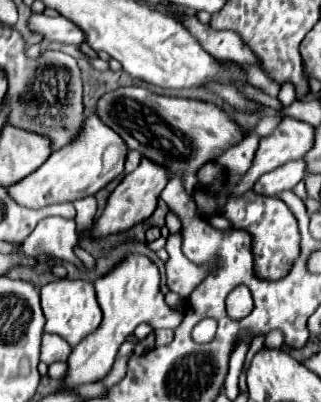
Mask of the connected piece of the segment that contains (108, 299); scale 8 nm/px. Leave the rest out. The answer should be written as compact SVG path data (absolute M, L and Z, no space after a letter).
M127 254L111 272L95 280L95 292L97 292L97 302L103 310L103 322L93 334L89 334L81 344L73 348L67 360L69 372L65 378L65 386L77 386L83 382L95 382L103 378L111 370L119 346L125 342L129 334L133 334L133 330L141 322L149 324L153 330L157 328L175 330L181 324L184 314L171 310L165 304L163 294L159 290L159 282L161 274L157 264L143 254Z

